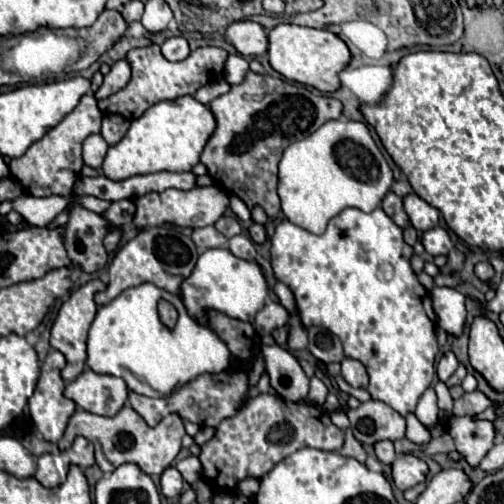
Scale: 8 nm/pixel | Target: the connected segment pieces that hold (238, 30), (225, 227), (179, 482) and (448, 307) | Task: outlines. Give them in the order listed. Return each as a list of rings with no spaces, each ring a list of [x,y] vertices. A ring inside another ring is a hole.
[[[232,22],[226,28],[226,40],[232,42],[242,56],[268,54],[268,32],[256,22]]]
[[[222,216],[214,226],[216,226],[216,230],[220,230],[226,238],[232,238],[232,236],[242,234],[242,228],[240,228],[238,220],[232,218],[232,216]]]
[[[168,466],[162,476],[160,476],[160,490],[166,498],[176,498],[182,492],[184,480],[180,476],[180,472],[174,466]]]
[[[434,286],[430,294],[432,294],[438,326],[452,336],[462,334],[466,322],[464,296],[454,288],[440,288],[440,286]]]

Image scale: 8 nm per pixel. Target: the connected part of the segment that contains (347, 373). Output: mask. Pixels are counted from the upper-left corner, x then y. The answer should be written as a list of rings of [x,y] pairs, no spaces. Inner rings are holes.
[[[346,358],[342,362],[342,378],[352,386],[352,388],[368,388],[368,374],[366,368],[354,360],[354,358]]]

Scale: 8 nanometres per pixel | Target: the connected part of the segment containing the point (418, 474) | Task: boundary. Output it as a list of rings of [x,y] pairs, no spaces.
[[[402,454],[392,462],[392,480],[400,490],[408,490],[426,480],[428,466],[412,454]]]

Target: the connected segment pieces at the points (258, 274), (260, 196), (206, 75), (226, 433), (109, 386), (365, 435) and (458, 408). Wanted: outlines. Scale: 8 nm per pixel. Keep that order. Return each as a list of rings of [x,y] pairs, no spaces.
[[[226,248],[206,250],[198,258],[190,278],[186,278],[182,284],[182,300],[188,308],[188,314],[196,318],[200,324],[204,324],[204,308],[214,308],[244,322],[254,322],[256,312],[266,302],[266,296],[268,296],[268,284],[262,274],[262,268],[256,262],[236,258]]]
[[[248,70],[244,80],[234,84],[230,92],[212,100],[210,108],[216,116],[216,130],[200,154],[200,162],[222,190],[236,194],[250,210],[254,206],[264,208],[270,218],[280,212],[276,182],[282,152],[288,144],[310,136],[316,128],[342,116],[340,100],[322,94],[312,86],[256,74],[252,70]]]
[[[150,44],[146,48],[134,48],[126,54],[126,60],[132,68],[132,78],[130,82],[116,94],[104,98],[98,102],[98,108],[108,114],[120,114],[126,120],[136,120],[140,118],[152,104],[158,104],[162,100],[176,100],[180,96],[190,96],[194,94],[198,88],[224,78],[224,66],[228,60],[228,52],[222,48],[214,48],[214,46],[206,46],[206,48],[198,48],[194,50],[188,58],[180,60],[180,62],[168,62],[162,54],[160,54],[160,46],[158,44]]]
[[[260,394],[260,396],[252,398],[246,404],[246,408],[242,408],[234,418],[222,420],[216,426],[214,438],[200,446],[198,458],[200,458],[200,464],[202,464],[204,482],[216,494],[220,494],[220,492],[236,492],[238,484],[246,478],[262,478],[266,472],[272,470],[272,466],[276,462],[290,456],[298,448],[310,446],[310,448],[318,448],[318,450],[340,450],[342,442],[344,442],[344,432],[332,424],[330,414],[324,408],[312,406],[308,402],[290,402],[290,400],[282,400],[278,396]]]
[[[86,368],[76,380],[66,386],[64,396],[92,414],[114,416],[126,404],[128,386],[122,378],[96,374]]]
[[[368,400],[356,410],[348,410],[348,418],[354,436],[364,444],[374,444],[386,438],[398,440],[404,438],[406,432],[406,420],[380,400]]]
[[[474,390],[474,392],[464,394],[462,398],[454,400],[454,414],[456,416],[474,416],[474,414],[484,412],[490,406],[492,406],[492,400],[488,400],[484,392]]]

